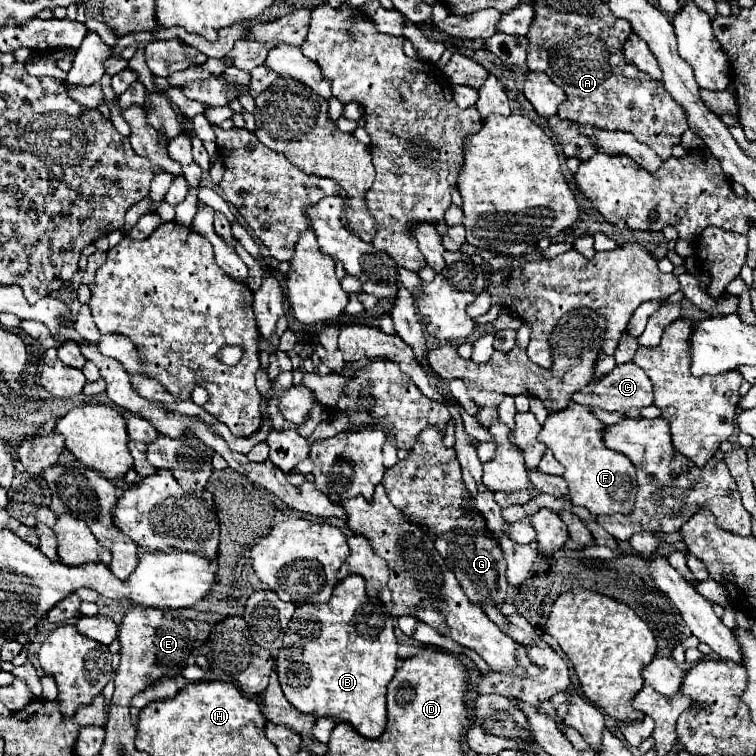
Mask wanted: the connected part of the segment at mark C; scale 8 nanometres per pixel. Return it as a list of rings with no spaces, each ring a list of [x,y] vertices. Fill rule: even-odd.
[[[626,362],[618,364],[606,376],[592,380],[584,390],[576,392],[572,400],[610,412],[642,408],[652,404],[652,382],[634,362]]]

